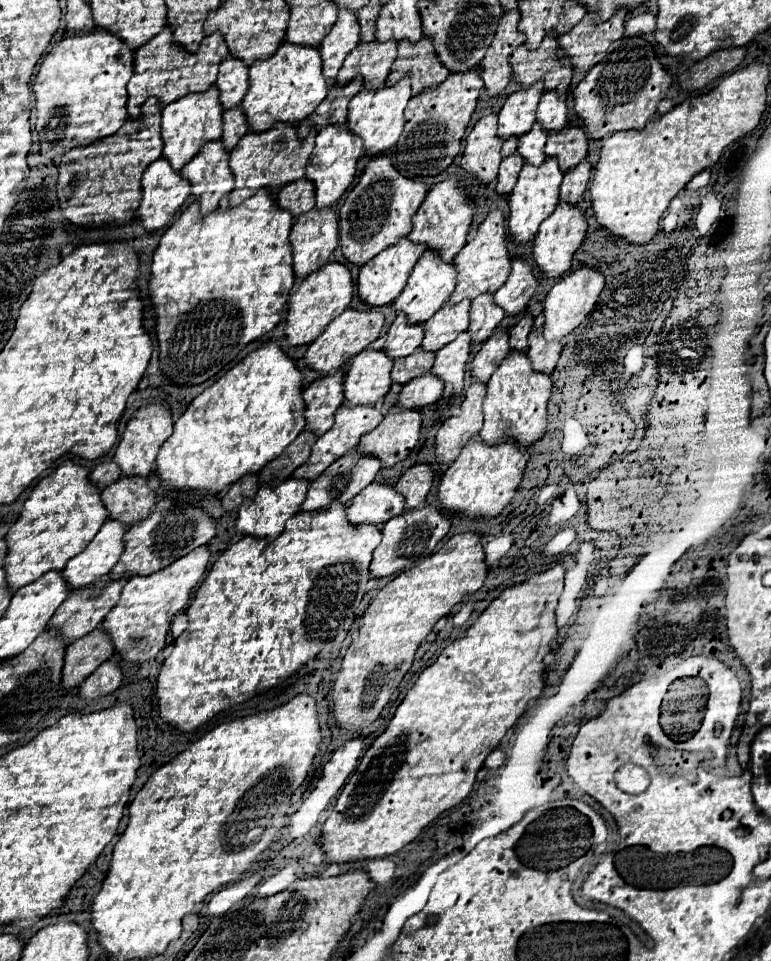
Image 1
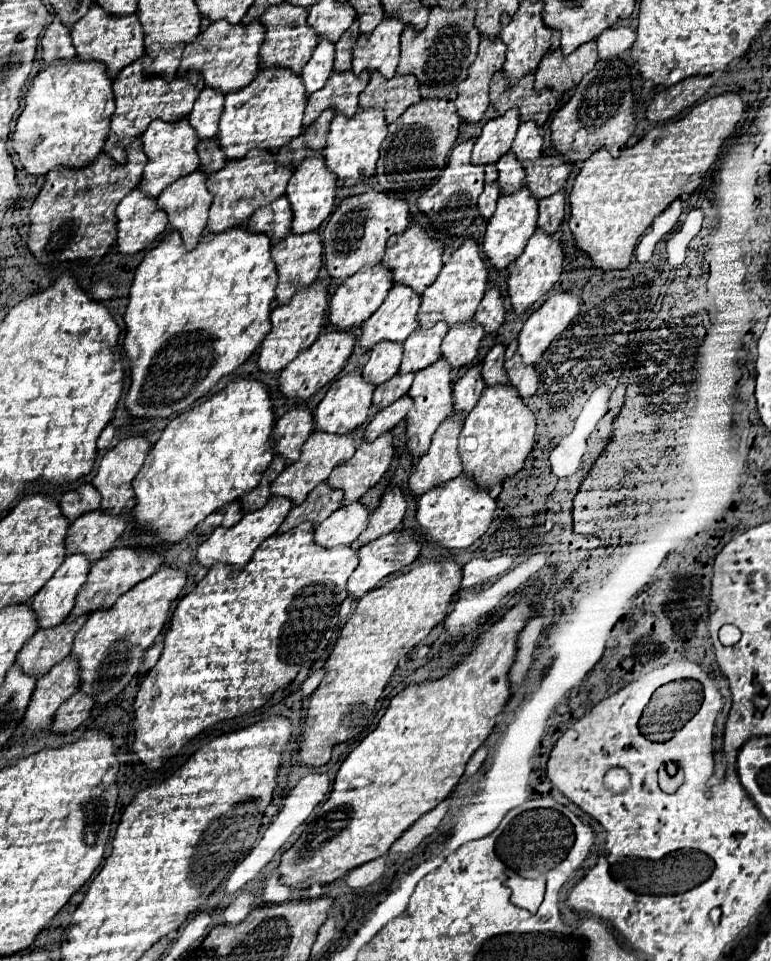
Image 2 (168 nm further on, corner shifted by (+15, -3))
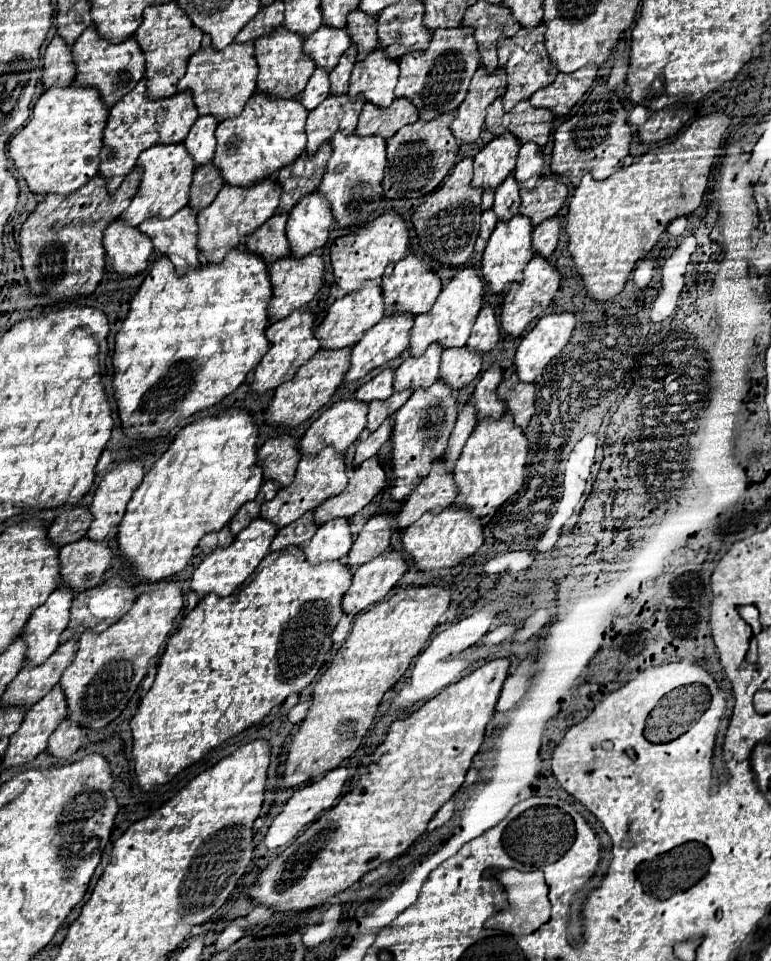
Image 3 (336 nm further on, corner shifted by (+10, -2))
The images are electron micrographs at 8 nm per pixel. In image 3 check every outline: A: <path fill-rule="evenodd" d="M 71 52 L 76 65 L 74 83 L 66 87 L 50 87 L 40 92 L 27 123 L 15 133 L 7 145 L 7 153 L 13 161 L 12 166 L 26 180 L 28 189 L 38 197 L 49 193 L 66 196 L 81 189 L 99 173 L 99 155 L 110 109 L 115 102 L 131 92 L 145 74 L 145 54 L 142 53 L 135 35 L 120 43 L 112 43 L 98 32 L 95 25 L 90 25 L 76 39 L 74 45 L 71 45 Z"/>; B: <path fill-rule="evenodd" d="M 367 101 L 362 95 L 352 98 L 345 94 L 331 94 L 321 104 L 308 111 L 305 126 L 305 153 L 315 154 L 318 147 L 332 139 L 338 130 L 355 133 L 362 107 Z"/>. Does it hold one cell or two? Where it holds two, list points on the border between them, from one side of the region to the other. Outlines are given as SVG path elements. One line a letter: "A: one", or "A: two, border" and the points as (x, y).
A: two, border (74, 83), (78, 85), (92, 85), (101, 95), (103, 102), (109, 109)
B: one

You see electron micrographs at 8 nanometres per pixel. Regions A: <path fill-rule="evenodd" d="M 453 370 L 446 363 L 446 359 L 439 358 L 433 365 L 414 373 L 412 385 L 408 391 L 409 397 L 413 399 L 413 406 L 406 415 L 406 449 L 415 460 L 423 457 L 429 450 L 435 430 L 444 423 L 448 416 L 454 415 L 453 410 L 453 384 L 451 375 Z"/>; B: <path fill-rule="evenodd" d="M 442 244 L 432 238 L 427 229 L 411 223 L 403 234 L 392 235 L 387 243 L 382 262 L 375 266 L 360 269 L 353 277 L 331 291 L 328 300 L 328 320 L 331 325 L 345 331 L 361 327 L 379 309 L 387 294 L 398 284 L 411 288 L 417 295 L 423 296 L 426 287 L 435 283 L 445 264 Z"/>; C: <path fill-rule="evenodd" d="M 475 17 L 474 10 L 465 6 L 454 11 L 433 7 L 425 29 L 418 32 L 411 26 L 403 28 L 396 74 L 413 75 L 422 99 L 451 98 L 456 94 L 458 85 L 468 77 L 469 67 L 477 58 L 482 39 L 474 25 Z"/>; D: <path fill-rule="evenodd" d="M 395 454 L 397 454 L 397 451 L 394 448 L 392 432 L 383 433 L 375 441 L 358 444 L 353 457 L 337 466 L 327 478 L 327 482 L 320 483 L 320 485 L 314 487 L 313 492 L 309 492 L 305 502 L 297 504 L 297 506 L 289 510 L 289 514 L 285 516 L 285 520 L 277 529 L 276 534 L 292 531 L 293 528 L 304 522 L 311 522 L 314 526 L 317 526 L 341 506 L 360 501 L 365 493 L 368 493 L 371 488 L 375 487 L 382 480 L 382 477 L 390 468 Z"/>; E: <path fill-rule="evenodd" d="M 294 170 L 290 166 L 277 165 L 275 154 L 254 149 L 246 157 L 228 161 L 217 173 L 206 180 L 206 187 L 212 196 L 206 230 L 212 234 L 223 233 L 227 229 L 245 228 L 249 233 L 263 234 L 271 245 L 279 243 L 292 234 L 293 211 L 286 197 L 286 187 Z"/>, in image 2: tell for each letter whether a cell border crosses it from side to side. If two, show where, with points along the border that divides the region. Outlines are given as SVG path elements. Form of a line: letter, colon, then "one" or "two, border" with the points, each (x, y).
A: one
B: two, border (382, 262), (390, 271), (391, 280), (394, 283)
C: one
D: two, border (327, 482), (326, 484), (331, 489), (339, 489), (342, 492), (342, 505)
E: two, border (285, 195), (283, 194), (262, 206), (244, 224), (244, 227)

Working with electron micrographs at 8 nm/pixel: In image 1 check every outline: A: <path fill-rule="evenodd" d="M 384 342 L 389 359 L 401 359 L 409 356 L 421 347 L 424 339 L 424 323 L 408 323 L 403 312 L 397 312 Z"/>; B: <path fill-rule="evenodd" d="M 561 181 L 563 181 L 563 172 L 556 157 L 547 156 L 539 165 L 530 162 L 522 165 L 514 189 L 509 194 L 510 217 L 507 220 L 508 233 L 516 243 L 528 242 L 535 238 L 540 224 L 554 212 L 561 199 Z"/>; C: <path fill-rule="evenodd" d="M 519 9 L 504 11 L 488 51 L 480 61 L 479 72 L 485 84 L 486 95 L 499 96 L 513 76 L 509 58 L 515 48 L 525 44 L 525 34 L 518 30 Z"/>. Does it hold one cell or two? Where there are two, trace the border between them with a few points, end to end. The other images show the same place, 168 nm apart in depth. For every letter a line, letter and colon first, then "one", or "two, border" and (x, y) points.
A: one
B: one
C: one

